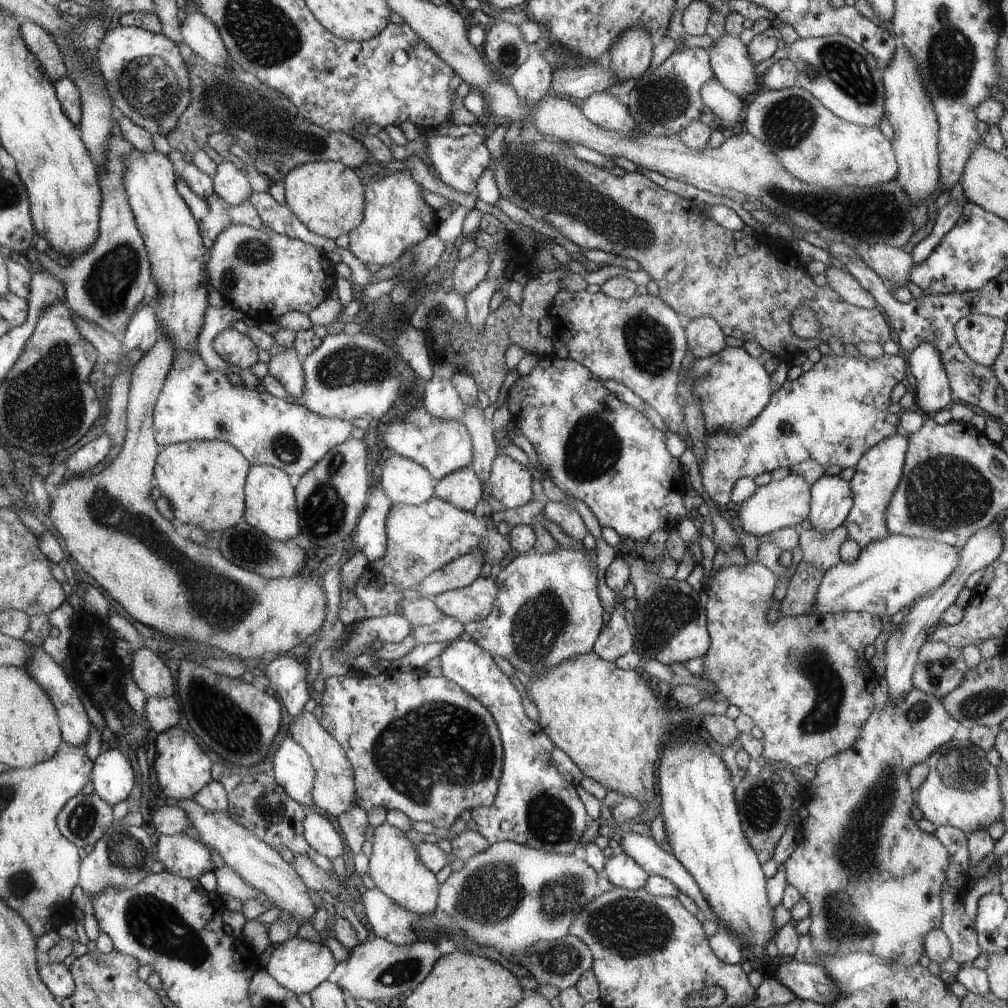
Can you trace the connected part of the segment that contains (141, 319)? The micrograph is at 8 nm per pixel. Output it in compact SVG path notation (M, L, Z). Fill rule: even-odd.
M145 304L142 310L126 324L122 342L126 349L137 349L146 354L156 344L161 331L154 308Z

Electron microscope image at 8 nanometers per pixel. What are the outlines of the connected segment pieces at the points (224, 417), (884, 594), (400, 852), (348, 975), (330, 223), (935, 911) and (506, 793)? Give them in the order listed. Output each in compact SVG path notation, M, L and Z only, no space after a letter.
M197 350L182 352L174 360L162 387L161 396L157 398L153 422L156 441L161 448L179 442L218 439L237 447L249 459L251 465L270 465L286 471L286 474L297 474L300 477L308 474L330 449L349 440L354 430L354 425L349 421L314 414L304 405L288 404L284 400L278 400L278 397L272 398L268 392L260 394L256 392L255 387L250 390L232 384L227 374L210 370Z
M889 534L860 551L854 564L838 562L823 576L816 592L816 604L810 614L868 612L879 617L909 609L917 600L929 595L956 570L960 548L940 540Z
M384 821L374 828L372 856L369 858L370 878L378 890L389 895L402 908L416 914L432 914L436 910L438 880L433 871L418 858L417 844L414 844L399 828Z
M380 937L368 938L350 951L347 970L336 984L346 990L354 1000L389 1001L400 994L413 992L420 982L433 970L443 950L430 942L414 942L410 946L394 946Z
M320 161L298 165L283 178L286 204L290 210L304 223L304 226L314 234L335 241L342 235L349 235L362 224L364 220L364 190L358 174L352 167L338 161Z
M913 687L908 696L902 702L892 702L889 700L886 704L878 710L873 710L870 714L869 720L865 723L861 734L858 734L858 741L854 742L854 746L850 746L848 750L842 753L834 754L834 757L826 758L820 765L816 766L816 776L810 781L808 786L803 787L803 791L799 796L800 802L807 807L808 816L798 822L796 830L796 849L786 863L783 864L785 870L785 878L787 884L790 884L798 890L801 898L806 898L810 903L809 916L812 923L809 928L810 938L812 938L812 946L818 954L852 954L852 952L868 952L874 954L882 960L890 960L890 962L898 962L904 966L912 966L918 964L920 958L925 952L926 934L930 930L938 930L942 922L942 902L940 896L942 895L942 887L946 884L946 871L948 870L948 850L944 848L944 844L936 838L930 836L928 832L922 832L918 828L918 824L912 820L910 816L910 808L917 799L918 794L894 794L896 784L898 786L904 785L908 781L908 770L914 764L926 763L926 760L934 754L934 750L938 750L940 746L948 742L958 728L958 722L950 716L950 711L942 704L941 699L926 694L922 690Z
M469 637L452 640L439 656L443 676L477 698L496 719L504 747L501 792L494 806L478 806L470 812L471 826L487 838L490 845L510 841L548 854L576 855L578 842L586 830L586 808L576 788L562 780L563 776L552 766L550 752L554 746L538 724L526 716L516 686L496 666L489 651Z

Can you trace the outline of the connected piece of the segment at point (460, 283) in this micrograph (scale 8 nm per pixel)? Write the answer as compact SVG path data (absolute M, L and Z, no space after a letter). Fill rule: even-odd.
M477 247L468 257L458 261L453 271L452 287L460 296L466 296L480 284L490 270L490 254Z

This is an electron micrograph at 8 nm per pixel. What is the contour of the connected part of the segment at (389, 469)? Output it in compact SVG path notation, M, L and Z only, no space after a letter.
M394 452L385 459L378 465L378 477L393 504L419 505L436 496L437 480L425 467Z

